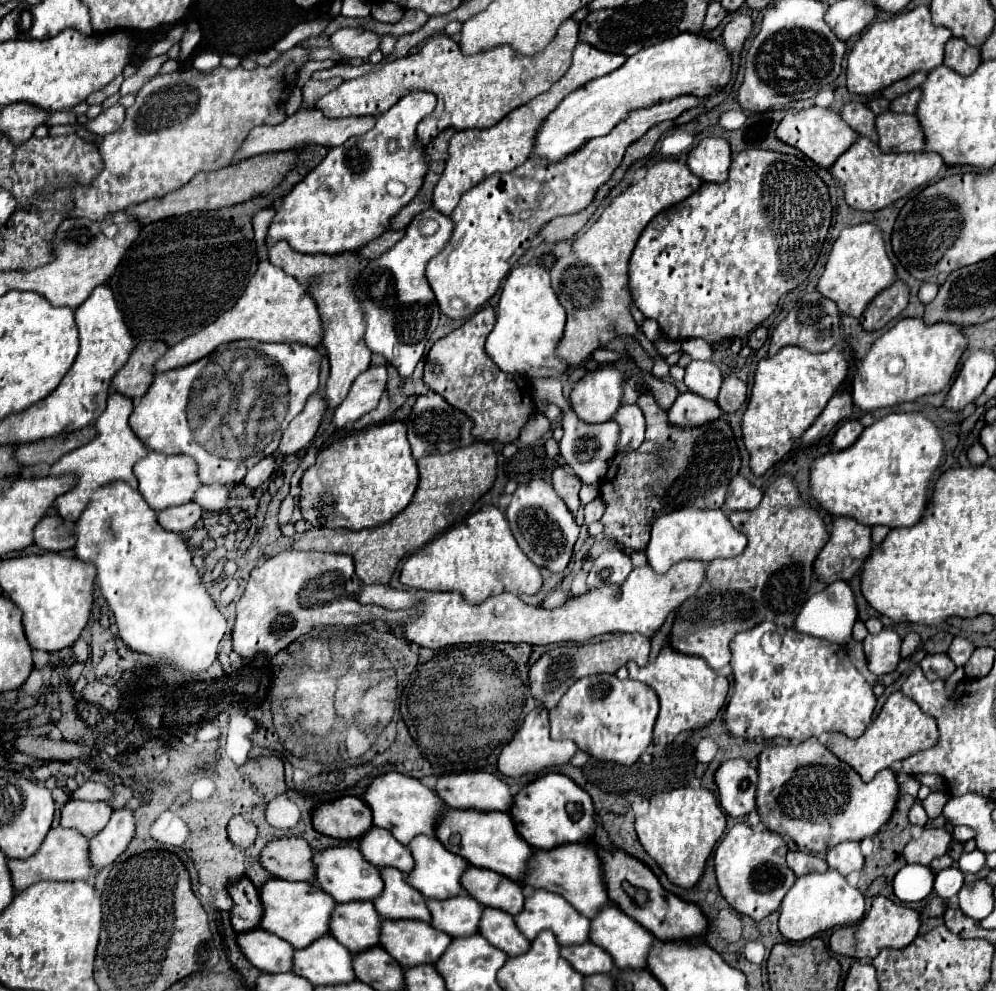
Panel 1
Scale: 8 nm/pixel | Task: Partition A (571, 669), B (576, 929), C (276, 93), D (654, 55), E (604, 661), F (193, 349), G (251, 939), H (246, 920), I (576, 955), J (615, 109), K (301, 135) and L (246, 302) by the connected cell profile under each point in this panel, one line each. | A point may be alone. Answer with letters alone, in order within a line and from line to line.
A E
B
C
D J
F L
G
H
I
K

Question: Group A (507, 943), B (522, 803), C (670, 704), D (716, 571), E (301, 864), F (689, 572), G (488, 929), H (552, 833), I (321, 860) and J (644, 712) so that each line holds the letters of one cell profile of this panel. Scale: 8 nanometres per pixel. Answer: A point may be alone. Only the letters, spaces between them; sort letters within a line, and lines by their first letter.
A G
B H
C
D
E
F
I
J

